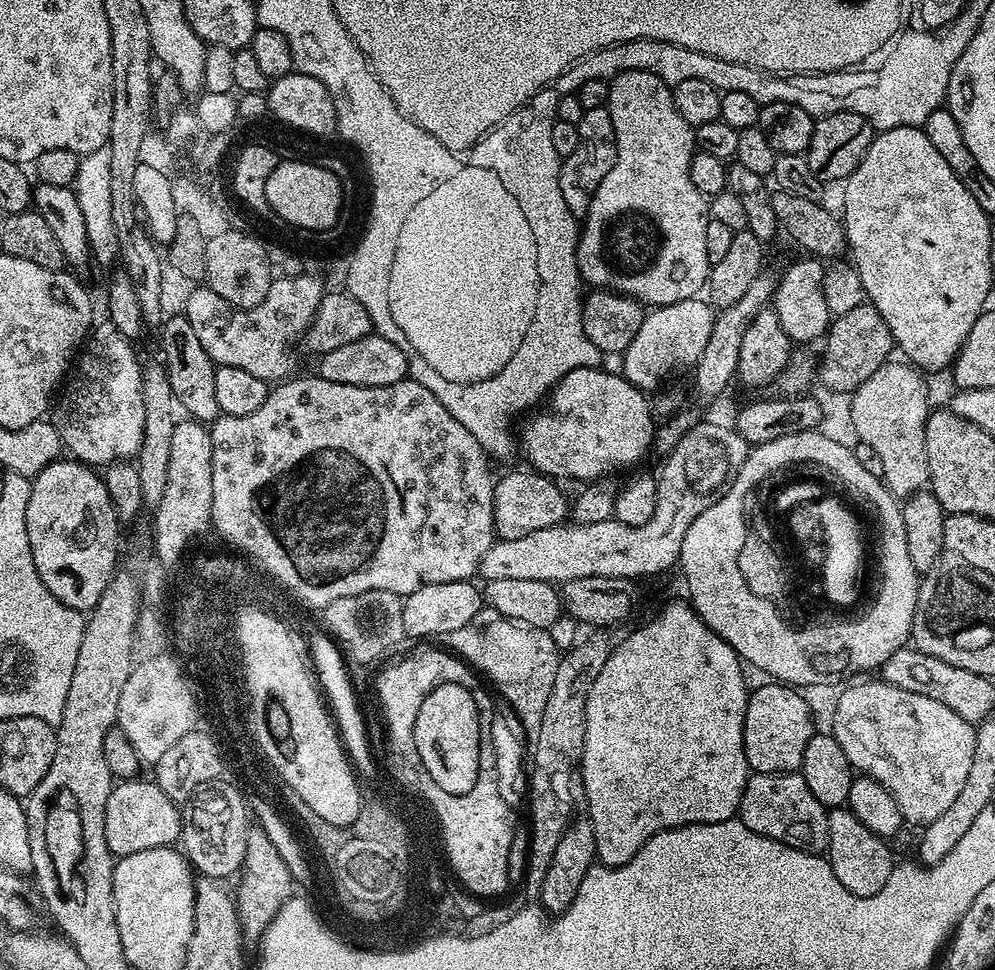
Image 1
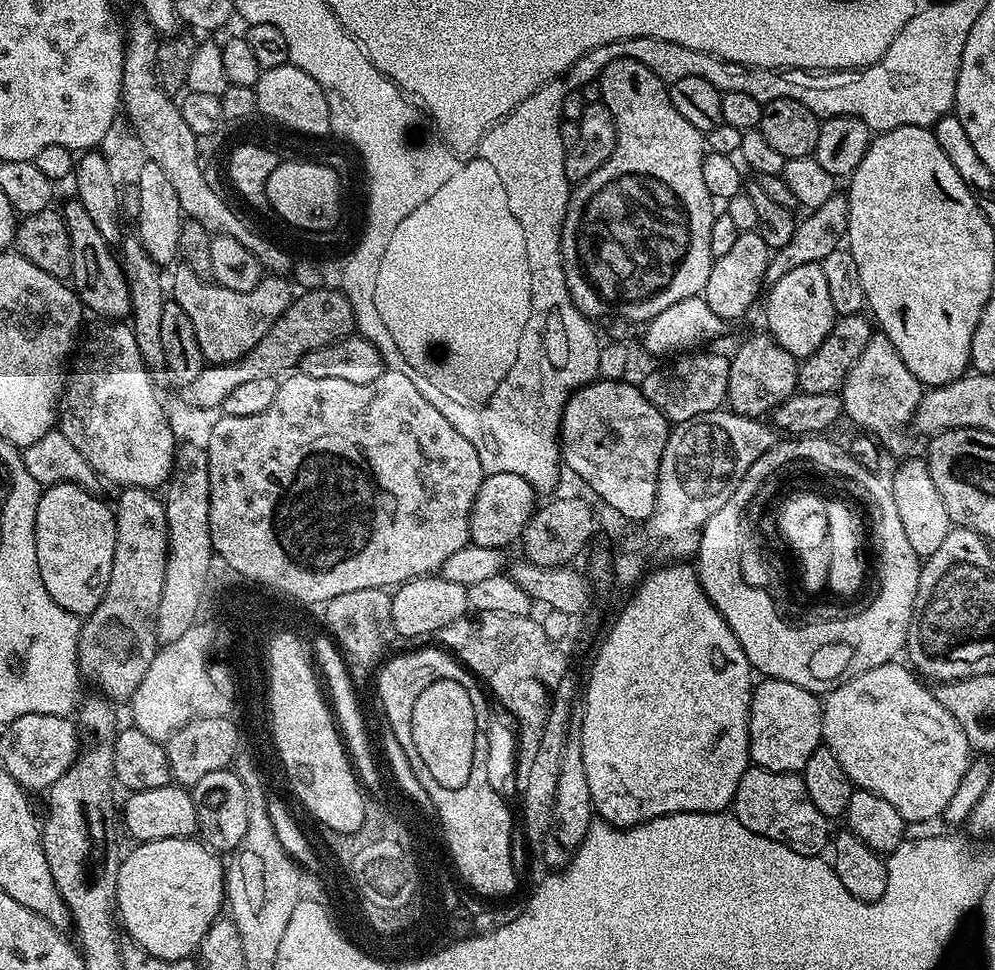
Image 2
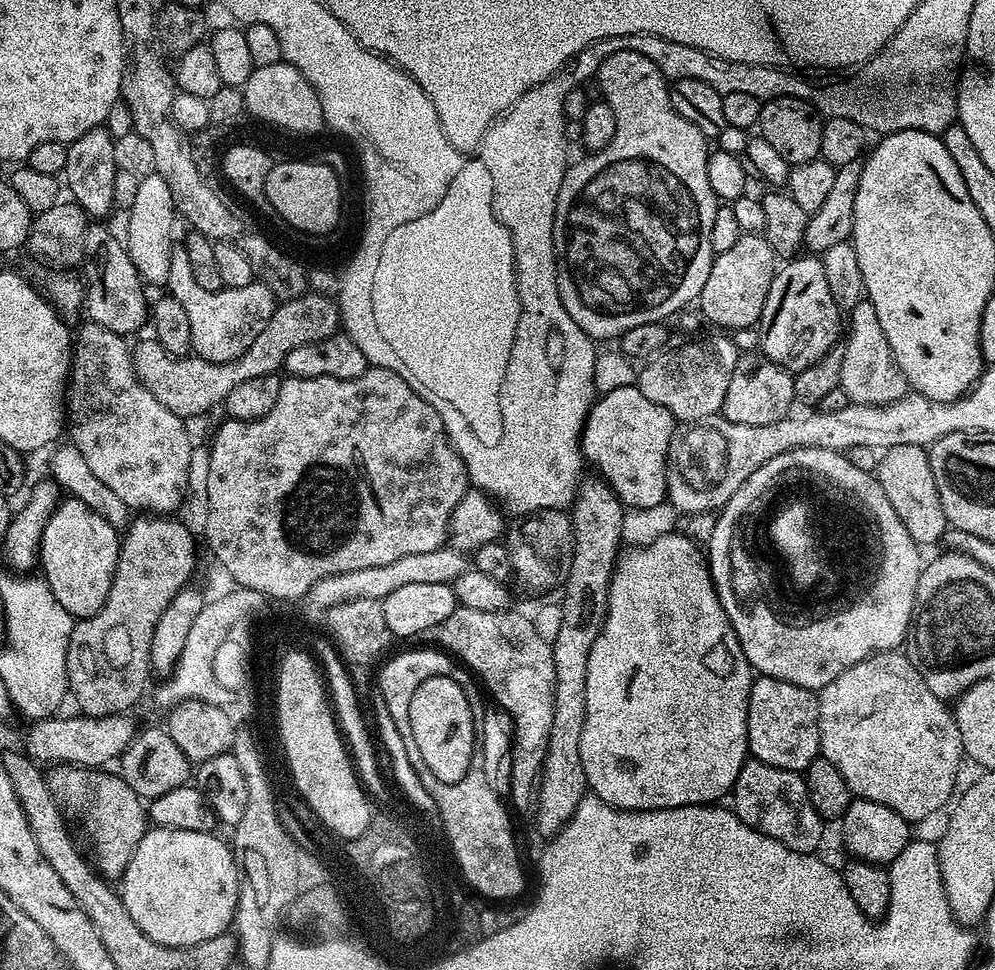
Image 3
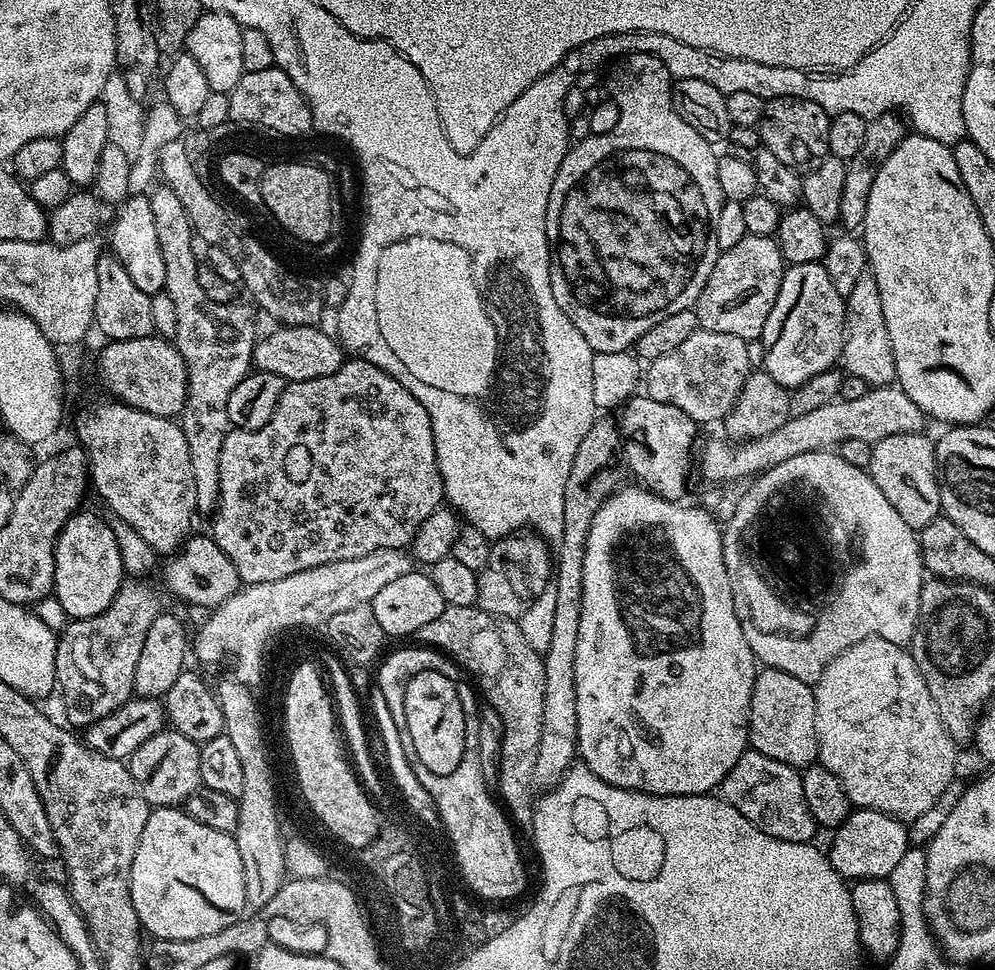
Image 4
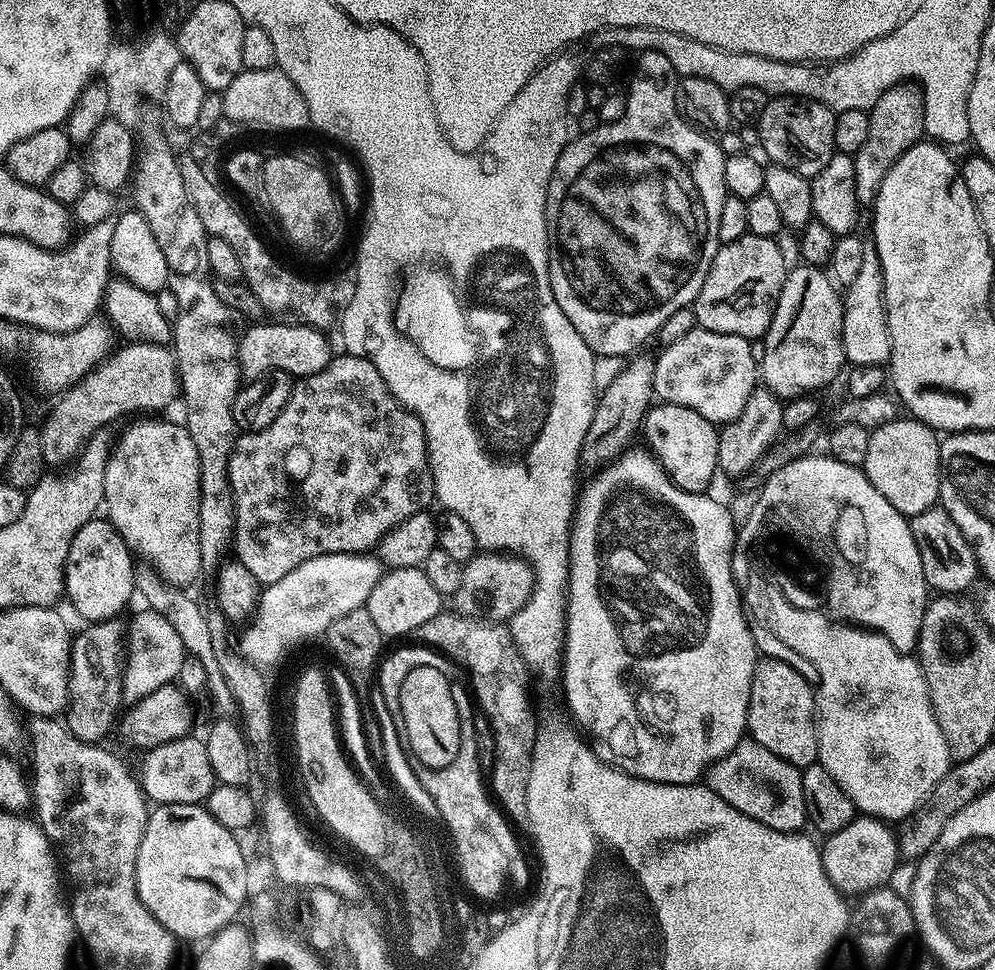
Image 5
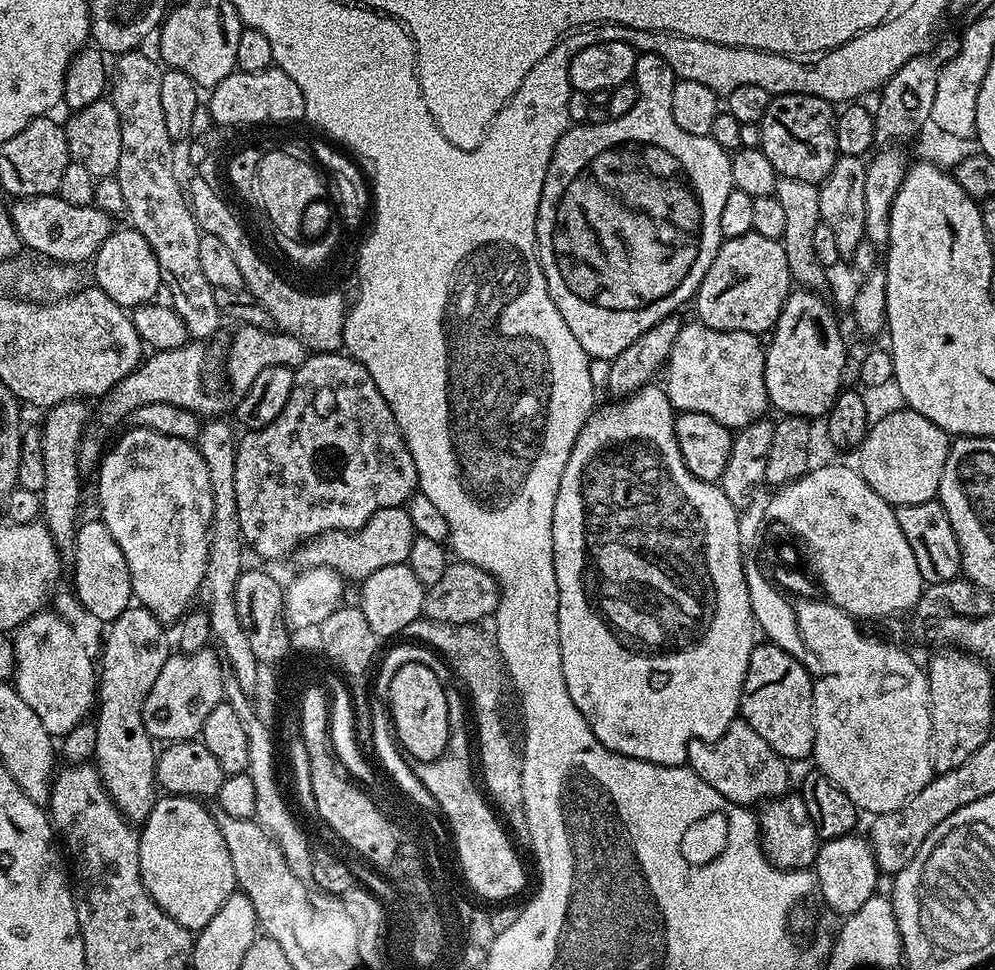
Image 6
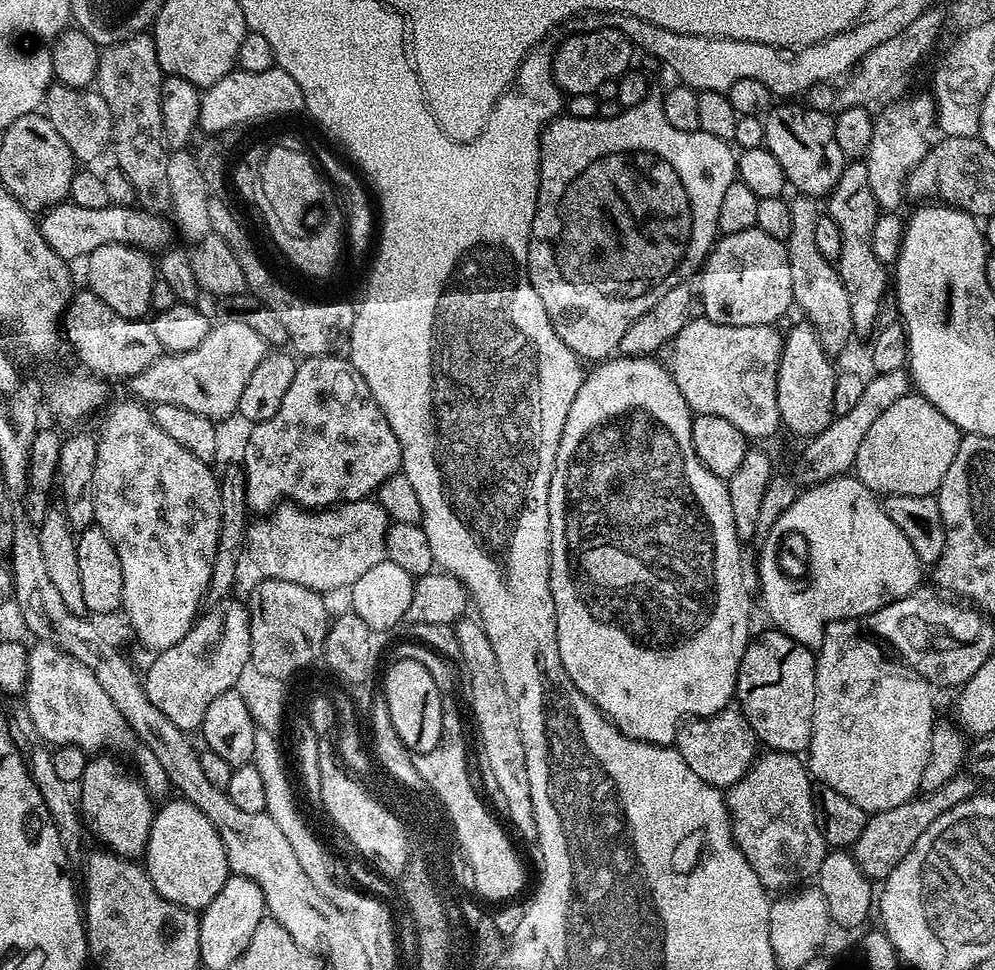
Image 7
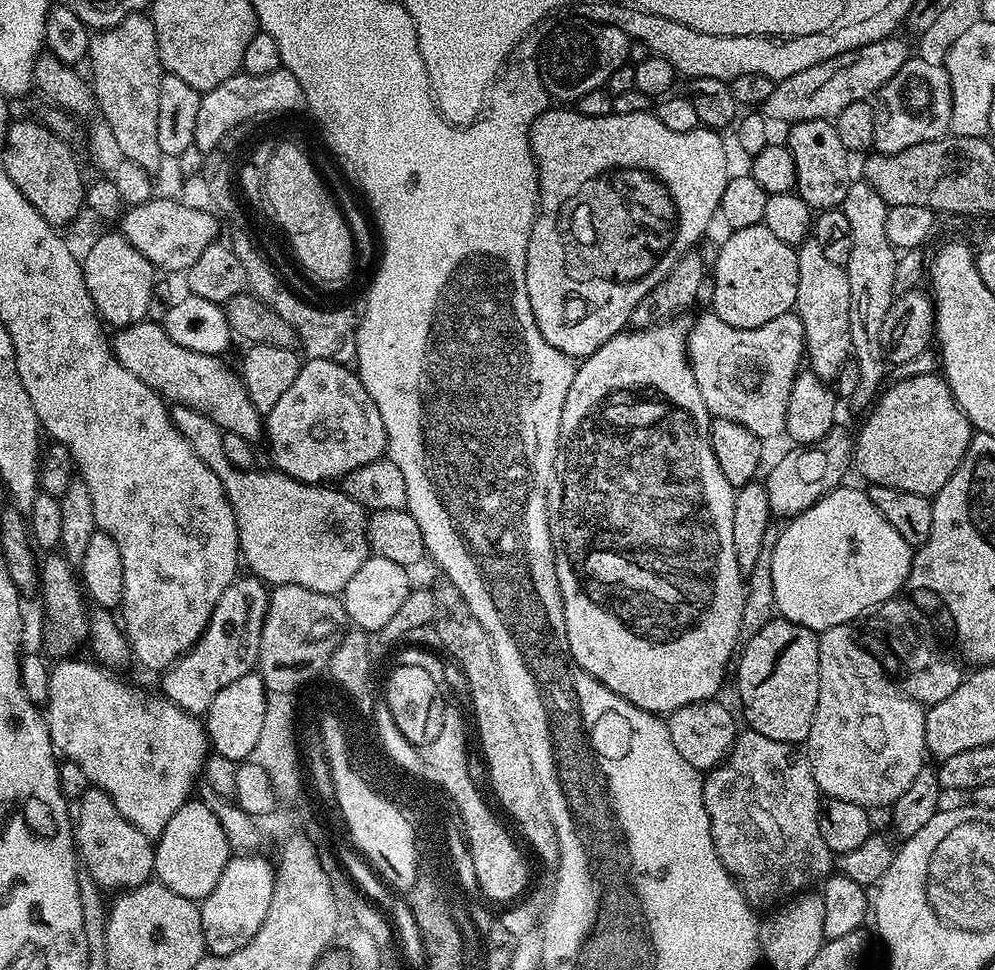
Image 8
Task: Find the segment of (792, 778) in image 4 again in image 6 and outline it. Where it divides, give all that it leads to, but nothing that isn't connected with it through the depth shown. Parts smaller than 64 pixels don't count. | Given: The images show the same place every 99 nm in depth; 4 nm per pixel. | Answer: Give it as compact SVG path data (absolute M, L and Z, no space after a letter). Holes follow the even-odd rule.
M737 718L722 734L722 738L711 742L706 740L692 740L688 744L687 767L693 768L722 798L735 804L745 806L759 805L777 796L783 796L789 791L788 768L789 761L782 759L758 733L742 718Z

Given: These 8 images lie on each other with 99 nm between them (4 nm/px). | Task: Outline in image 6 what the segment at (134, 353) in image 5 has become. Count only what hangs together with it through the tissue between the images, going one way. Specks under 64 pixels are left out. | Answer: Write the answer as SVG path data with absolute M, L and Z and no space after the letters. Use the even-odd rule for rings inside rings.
M83 399L67 400L47 409L48 416L42 421L42 463L46 469L46 486L40 497L42 522L50 530L61 553L70 554L74 550L78 519L76 514L80 506L80 479L82 473L78 467L80 440L90 419L90 408Z

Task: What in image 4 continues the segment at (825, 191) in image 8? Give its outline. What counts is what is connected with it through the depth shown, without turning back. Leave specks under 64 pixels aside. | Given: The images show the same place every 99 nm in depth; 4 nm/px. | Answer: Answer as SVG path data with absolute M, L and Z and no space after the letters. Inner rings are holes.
M774 98L767 101L764 113L758 125L760 142L770 150L786 166L803 174L814 166L819 166L828 154L828 139L830 138L830 114L818 106L818 102L810 102L806 98Z

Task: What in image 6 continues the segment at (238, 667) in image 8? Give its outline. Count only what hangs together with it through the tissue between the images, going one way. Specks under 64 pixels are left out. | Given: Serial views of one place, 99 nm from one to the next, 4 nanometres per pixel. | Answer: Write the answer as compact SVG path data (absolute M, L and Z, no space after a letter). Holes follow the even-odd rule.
M206 646L197 652L169 655L166 666L162 666L158 678L154 678L154 686L150 686L150 694L142 710L144 725L153 741L195 740L203 733L210 710L214 710L214 706L225 699L226 668L221 657L213 652L211 647Z

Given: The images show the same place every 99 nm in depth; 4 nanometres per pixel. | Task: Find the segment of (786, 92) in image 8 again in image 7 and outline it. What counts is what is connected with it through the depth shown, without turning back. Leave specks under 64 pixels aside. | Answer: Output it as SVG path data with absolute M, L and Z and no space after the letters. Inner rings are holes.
M933 6L927 8L906 30L894 34L894 38L886 38L886 42L880 42L874 46L862 59L857 62L850 75L843 81L844 85L836 92L836 84L825 82L815 84L806 93L807 103L814 110L822 110L829 114L835 114L847 108L868 108L875 100L880 100L883 96L888 96L916 67L920 64L920 59L931 50L936 44L936 39L940 36L940 31L946 28L949 23L949 9Z

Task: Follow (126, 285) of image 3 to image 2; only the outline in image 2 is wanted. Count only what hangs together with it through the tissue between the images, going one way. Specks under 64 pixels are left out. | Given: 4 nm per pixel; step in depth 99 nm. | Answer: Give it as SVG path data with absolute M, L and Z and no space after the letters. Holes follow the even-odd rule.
M69 198L62 207L62 215L68 233L70 234L70 246L72 247L72 275L71 287L80 298L80 303L85 309L97 312L100 318L107 318L112 322L120 322L132 315L132 302L128 280L124 276L121 261L114 253L113 245L102 238L102 233L94 227L94 221L90 214L82 206L82 202L75 198Z

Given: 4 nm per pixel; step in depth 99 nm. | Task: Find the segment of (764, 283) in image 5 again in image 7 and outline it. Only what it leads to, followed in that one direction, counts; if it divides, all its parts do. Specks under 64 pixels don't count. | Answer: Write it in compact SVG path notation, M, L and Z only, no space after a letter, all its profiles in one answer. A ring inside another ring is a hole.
M760 228L742 230L742 234L720 236L712 246L704 267L699 273L698 304L704 307L703 315L722 326L775 325L793 307L794 281L790 276L790 258L785 241L770 238Z

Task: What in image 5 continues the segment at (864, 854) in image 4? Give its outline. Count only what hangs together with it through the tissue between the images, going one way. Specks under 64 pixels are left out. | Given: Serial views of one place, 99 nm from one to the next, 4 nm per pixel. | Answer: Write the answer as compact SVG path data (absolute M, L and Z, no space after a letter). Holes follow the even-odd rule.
M857 815L842 830L831 833L820 848L822 866L830 882L848 898L859 898L865 892L885 887L893 879L901 859L900 849L896 846L896 832L885 821L874 816Z

